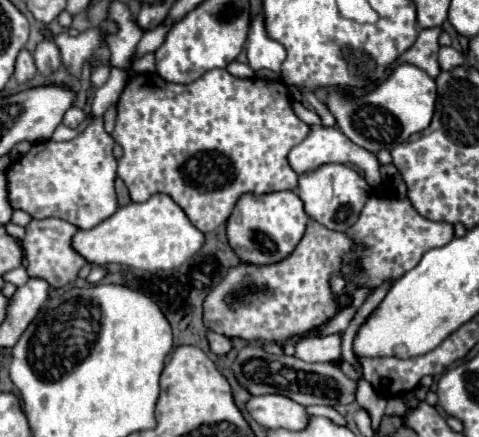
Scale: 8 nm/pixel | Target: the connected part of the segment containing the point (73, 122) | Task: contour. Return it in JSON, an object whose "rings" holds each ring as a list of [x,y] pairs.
{"rings":[[[70,108],[64,118],[62,118],[62,124],[70,126],[70,128],[76,128],[78,124],[82,124],[86,120],[86,114],[80,110],[80,108]]]}

